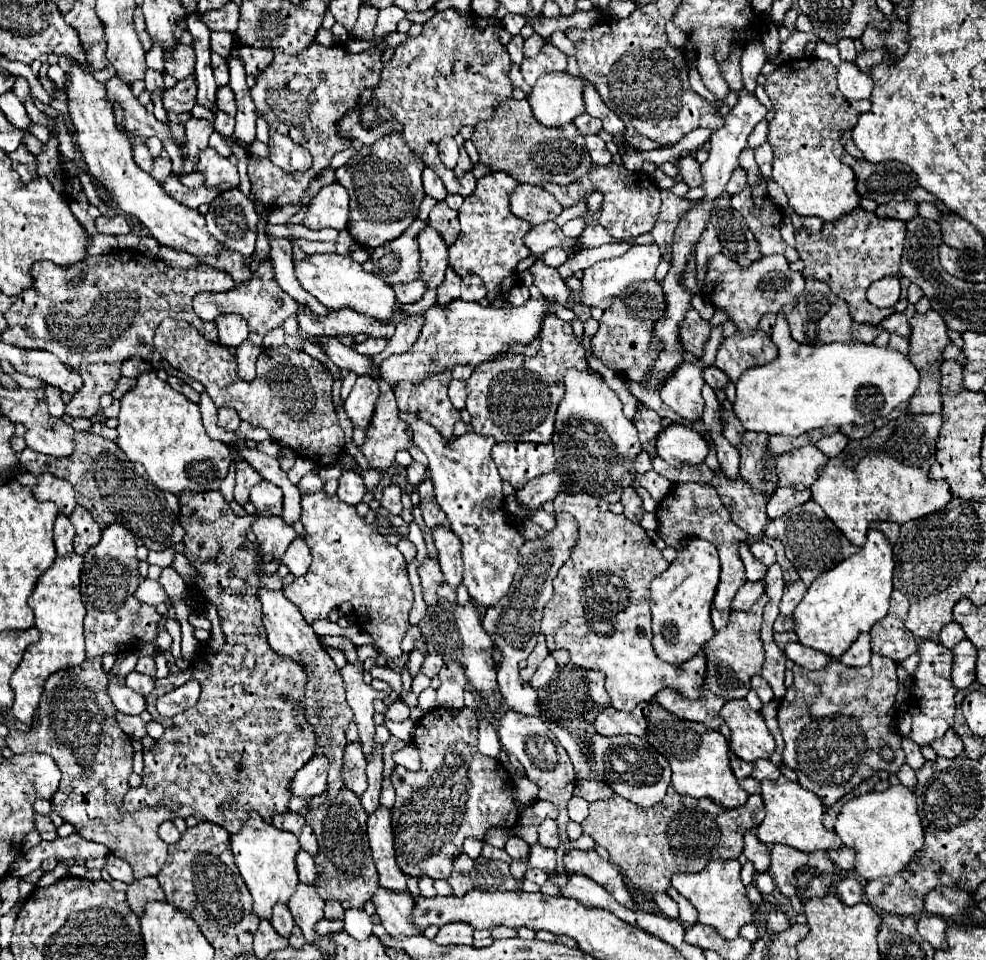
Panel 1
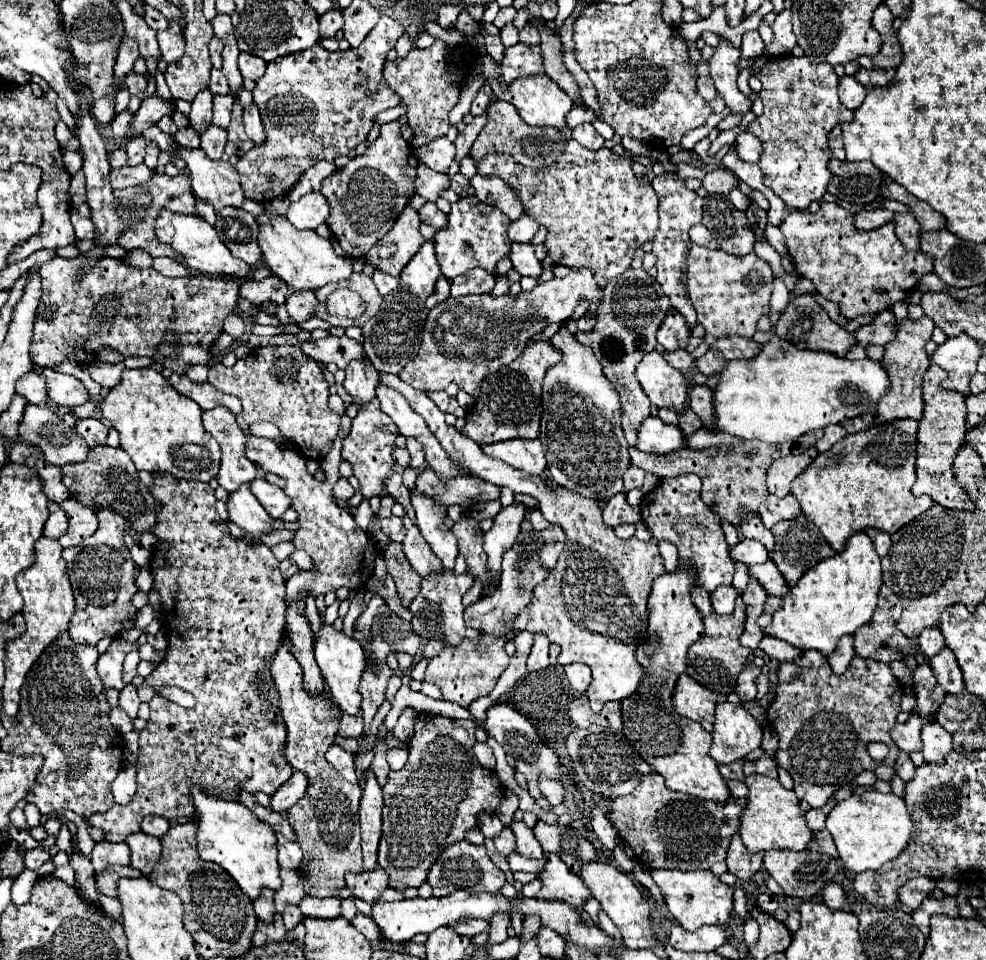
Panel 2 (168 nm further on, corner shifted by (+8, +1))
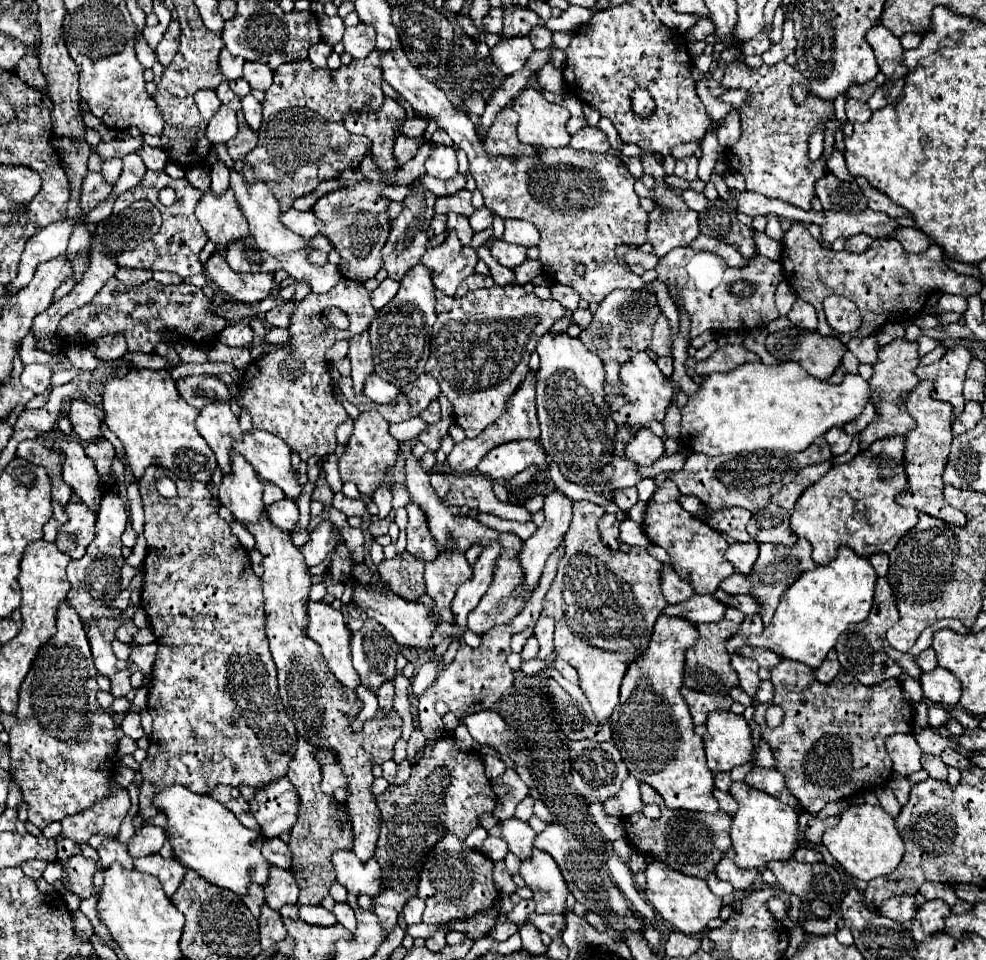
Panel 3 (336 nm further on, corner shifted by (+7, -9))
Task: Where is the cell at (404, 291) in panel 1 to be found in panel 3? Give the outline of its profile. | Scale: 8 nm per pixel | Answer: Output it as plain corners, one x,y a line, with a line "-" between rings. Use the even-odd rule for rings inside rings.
385,278
385,280
379,284
379,288
371,294
371,306
373,306
375,310
381,310
381,308
397,294
397,290
399,290
399,282
395,282
395,280
391,280
391,278

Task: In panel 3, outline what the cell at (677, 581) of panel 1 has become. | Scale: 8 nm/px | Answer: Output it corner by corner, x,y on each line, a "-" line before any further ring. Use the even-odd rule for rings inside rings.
661,614
657,618
657,624
653,628
653,636
649,642
649,648
627,668
627,674
621,682
619,692
619,706
615,706
615,712
609,718
611,730
613,730
613,744
621,752
623,762
627,764
627,770
631,776
635,776
641,782
647,782
653,786
661,798
665,800
665,806
671,810
697,810
697,812
717,812
717,800
713,798
713,774
707,768
705,762
705,750
703,750
703,738
695,734
695,726
687,708
687,702
683,700
679,688
683,684
683,666
685,666
685,650
695,644
697,630
693,624
689,624
683,618
669,618

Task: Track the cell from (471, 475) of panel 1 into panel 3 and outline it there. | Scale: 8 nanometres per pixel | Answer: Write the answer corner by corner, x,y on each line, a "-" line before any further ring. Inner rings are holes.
375,372
371,376
367,376
367,382
365,382
365,388
363,388
363,394
369,396
373,402
377,404
389,404
391,400
395,400
395,396
399,394
399,390
385,382
383,378
379,378

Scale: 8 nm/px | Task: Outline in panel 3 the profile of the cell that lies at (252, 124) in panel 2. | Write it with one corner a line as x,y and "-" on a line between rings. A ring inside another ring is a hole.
253,94
243,96
241,102
243,102
245,120
249,122
249,126
251,126
253,130
259,130
259,124
261,124
261,102
259,102

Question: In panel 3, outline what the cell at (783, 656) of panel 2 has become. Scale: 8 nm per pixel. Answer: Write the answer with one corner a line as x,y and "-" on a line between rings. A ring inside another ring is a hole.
741,646
741,648
735,650
735,654
745,656
745,658
753,658
753,660
757,660
757,664
763,666
763,668
773,668
775,664
779,664
779,656
775,656
775,652
767,652
765,648

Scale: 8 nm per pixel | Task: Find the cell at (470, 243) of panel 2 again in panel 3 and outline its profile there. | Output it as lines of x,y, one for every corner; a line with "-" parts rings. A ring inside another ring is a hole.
447,230
447,240
437,248
429,248
421,258
421,264
431,272
435,288
445,296
453,296
459,282
475,274
477,262
477,252
471,246
461,246
455,230

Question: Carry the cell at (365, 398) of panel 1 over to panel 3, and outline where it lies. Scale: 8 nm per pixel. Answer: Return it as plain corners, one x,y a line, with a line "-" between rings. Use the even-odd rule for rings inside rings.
361,332
349,340
349,354
347,358
351,360
351,378
353,378
353,388
357,394
363,392
363,382
365,378
373,372
373,352
371,352
371,342
369,342
369,332

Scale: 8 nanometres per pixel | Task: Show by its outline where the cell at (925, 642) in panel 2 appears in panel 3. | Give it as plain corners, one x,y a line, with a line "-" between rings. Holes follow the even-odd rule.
931,648
923,650
917,658
915,658
917,666
923,670
923,672
929,672
929,670
935,670
937,668
937,660
935,660
935,652
931,652

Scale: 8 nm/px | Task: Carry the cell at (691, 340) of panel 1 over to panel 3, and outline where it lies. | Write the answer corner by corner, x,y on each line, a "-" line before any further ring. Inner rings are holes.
661,314
653,326
653,338
651,338
651,346
649,346
657,356
669,356
671,354
671,346
669,346
669,322
667,318

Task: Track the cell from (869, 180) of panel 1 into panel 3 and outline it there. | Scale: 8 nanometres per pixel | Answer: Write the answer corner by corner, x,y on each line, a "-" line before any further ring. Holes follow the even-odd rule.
833,174
821,176
815,184
815,194
823,210
835,212
861,212
867,208
867,198
855,182
843,182

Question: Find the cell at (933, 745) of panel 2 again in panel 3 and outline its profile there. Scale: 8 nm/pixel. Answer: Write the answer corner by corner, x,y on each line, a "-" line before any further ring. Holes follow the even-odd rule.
923,754
923,758
921,758
921,766
929,772
931,778
935,778
935,780
947,780
947,766
941,762
939,756

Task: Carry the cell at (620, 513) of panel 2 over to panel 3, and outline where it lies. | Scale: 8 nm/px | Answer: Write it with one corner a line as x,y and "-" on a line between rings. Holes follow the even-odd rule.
605,514
601,520
599,520
599,536
601,536
601,542
611,548
611,550
619,550
621,546
621,538
619,538
619,522
613,514

